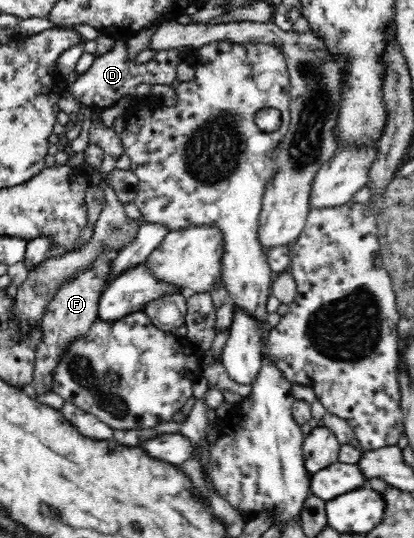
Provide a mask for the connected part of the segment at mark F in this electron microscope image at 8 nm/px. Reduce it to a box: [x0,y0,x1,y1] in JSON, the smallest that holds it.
[32,248,119,402]

